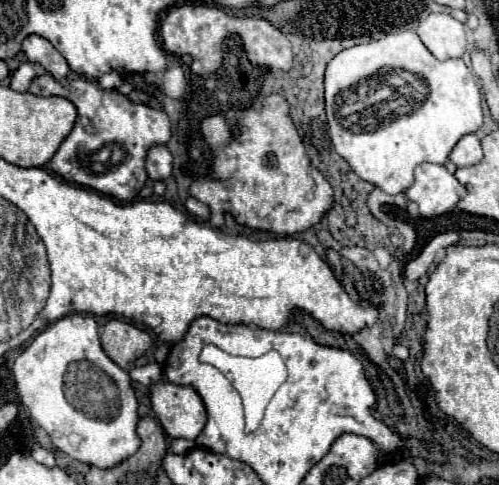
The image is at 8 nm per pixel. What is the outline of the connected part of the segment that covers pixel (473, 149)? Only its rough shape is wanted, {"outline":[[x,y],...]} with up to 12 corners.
{"outline":[[469,133],[457,141],[449,161],[457,167],[479,163],[479,137]]}

